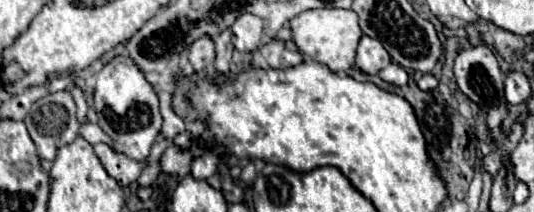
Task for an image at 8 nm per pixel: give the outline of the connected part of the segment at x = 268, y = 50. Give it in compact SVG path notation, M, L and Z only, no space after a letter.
M277 39L261 45L259 51L263 53L265 61L267 61L269 67L273 67L273 69L287 69L287 67L293 67L293 65L303 63L303 55L301 55L301 53L289 53L289 51L283 47L283 43L277 41Z

